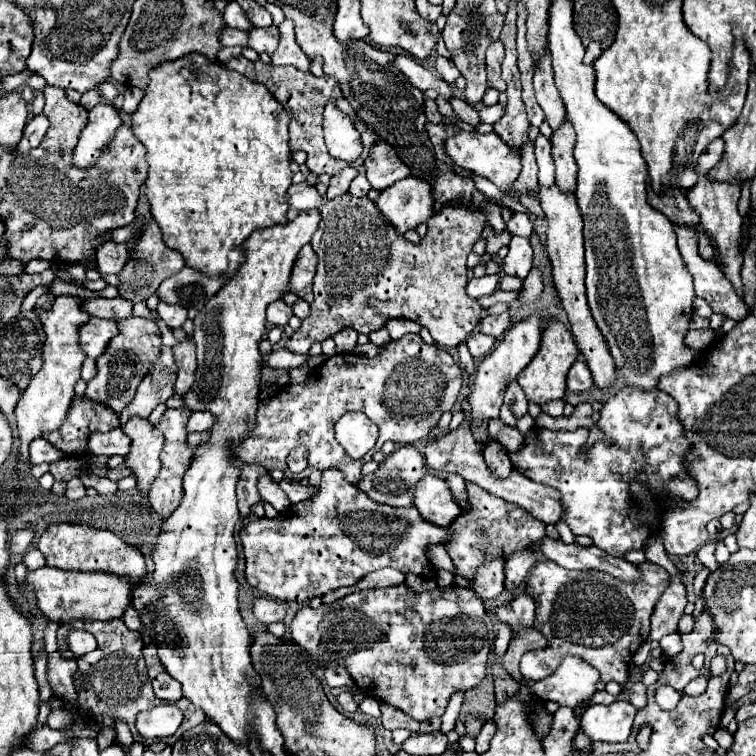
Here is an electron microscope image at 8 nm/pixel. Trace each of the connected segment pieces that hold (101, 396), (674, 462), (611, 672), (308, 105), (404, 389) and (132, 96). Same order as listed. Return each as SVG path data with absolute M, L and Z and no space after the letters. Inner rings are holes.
M137 316L117 320L117 326L119 334L107 344L105 352L97 358L97 374L91 382L87 382L85 396L91 400L105 402L119 414L131 402L131 396L135 396L139 382L147 376L147 372L153 368L153 362L159 358L161 332L155 322Z
M623 388L615 396L611 396L603 410L601 418L597 422L597 428L603 432L605 440L595 442L589 450L589 454L579 454L586 444L589 430L578 428L573 432L551 431L545 428L533 428L529 434L525 434L525 444L519 452L509 452L513 468L523 472L527 478L541 482L545 486L557 488L561 492L561 504L563 504L563 516L571 532L585 534L593 538L593 544L611 556L625 556L631 550L643 550L647 540L651 536L657 536L659 526L663 524L663 514L673 508L675 500L691 502L699 494L699 484L687 474L687 454L689 454L689 442L683 430L683 424L677 416L679 406L677 402L661 390L655 392L643 392L639 388ZM633 482L645 484L653 492L653 506L645 508L637 500L631 498L629 486Z
M551 560L539 562L533 568L531 576L527 578L525 586L537 604L535 628L547 638L549 646L543 650L531 650L521 658L523 678L525 680L543 680L551 672L555 672L555 668L561 664L563 656L579 656L601 672L603 682L615 680L623 686L629 680L627 668L629 668L631 658L635 656L639 646L649 640L649 622L651 622L649 618L655 610L655 604L659 602L661 594L669 586L669 572L665 568L651 564L651 562L641 564L639 568L643 568L643 580L639 584L623 584L623 582L615 580L613 576L607 576L605 572L595 572L595 570L577 572L577 570L561 568L559 564L555 564Z
M249 62L249 76L257 78L257 82L265 84L269 88L269 92L283 104L283 108L289 112L291 116L291 126L289 126L289 146L291 150L303 150L307 152L307 168L313 174L329 174L335 176L337 172L341 172L345 166L357 166L359 162L345 162L339 158L333 158L327 152L325 140L323 140L323 128L321 128L321 118L323 118L323 110L327 100L335 100L335 104L341 108L343 114L347 114L359 128L359 116L355 116L355 110L351 108L351 104L345 100L339 84L335 82L335 78L331 76L313 76L313 74L305 74L299 72L293 66L267 66L261 62Z
M405 334L399 340L391 340L375 358L335 354L319 370L313 368L303 386L287 384L269 398L269 404L259 402L257 422L249 437L235 446L235 452L243 462L259 464L267 472L283 470L287 474L285 458L293 448L305 446L309 450L309 466L299 474L301 478L307 478L315 468L339 468L351 484L359 484L365 458L353 460L347 456L335 439L335 422L349 410L361 410L379 426L381 436L375 450L381 450L387 440L413 444L419 438L427 438L441 414L453 408L461 382L463 372L453 356L437 344L425 344L419 334Z
M128 87L124 93L124 102L122 109L128 114L132 114L143 97L143 92L137 87Z

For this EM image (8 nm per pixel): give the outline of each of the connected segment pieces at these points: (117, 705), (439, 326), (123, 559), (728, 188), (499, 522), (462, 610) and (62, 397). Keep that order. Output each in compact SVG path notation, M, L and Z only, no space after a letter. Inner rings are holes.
M71 620L71 622L59 624L59 640L65 640L67 632L75 630L75 628L89 630L91 634L95 634L97 644L99 644L95 652L89 652L85 656L73 656L71 650L67 650L67 648L61 652L65 658L75 658L77 664L79 664L79 674L81 674L81 680L83 680L83 686L77 688L77 706L79 706L79 710L87 718L105 718L105 716L109 716L115 722L117 720L127 722L127 726L131 728L133 740L145 744L146 740L141 738L139 732L135 730L135 716L139 712L149 710L153 706L159 706L163 702L155 696L149 678L143 676L137 668L139 662L133 654L133 648L143 648L145 646L141 632L129 630L123 620L107 620L107 622ZM81 692L83 692L83 702L81 702Z
M343 194L335 200L327 200L321 206L321 222L311 240L311 246L319 256L319 266L313 280L315 302L311 304L311 314L303 320L301 328L285 340L285 348L289 352L307 354L313 342L323 342L345 326L353 326L357 332L369 334L373 330L379 330L387 318L407 318L425 326L431 332L433 340L443 348L457 346L459 342L467 340L483 318L483 308L475 298L467 296L465 292L465 262L467 254L471 252L471 246L481 236L487 216L473 202L471 212L465 210L467 208L459 208L459 204L447 204L443 212L433 214L427 220L427 234L421 238L421 244L415 246L403 236L395 236L391 224L383 220L383 216L377 212L375 204L369 198L355 198L351 194Z
M55 522L49 524L49 528L41 534L37 548L43 552L49 566L61 570L107 570L107 572L127 576L131 578L131 582L141 582L141 578L147 574L143 552L137 546L123 542L111 530L101 530L83 524Z
M715 138L705 150L703 154L699 156L697 160L697 166L695 166L695 172L697 172L697 184L693 188L689 188L685 192L685 198L687 202L691 204L691 208L697 212L699 220L701 220L701 230L705 230L717 244L717 256L719 256L719 266L721 266L721 272L723 276L733 284L735 292L743 298L743 282L741 282L741 262L743 262L743 256L741 256L741 246L739 246L739 238L741 238L741 224L743 224L743 218L737 210L737 204L739 204L739 198L741 198L741 186L735 182L735 184L729 184L729 182L715 182L715 180L709 180L709 170L721 160L723 156L723 140L721 138Z
M467 482L467 502L469 508L461 508L461 514L447 526L449 540L447 540L447 552L453 560L455 574L463 578L473 578L477 568L481 564L487 564L487 560L511 556L519 550L529 548L533 542L545 538L545 524L537 518L533 518L525 508L505 502L503 498L491 496L485 492L479 484Z
M407 584L387 590L353 592L331 604L321 604L319 608L301 608L293 616L289 632L321 668L345 668L365 696L387 702L419 722L443 716L453 692L469 690L485 678L489 652L495 640L493 622L485 612L483 600L473 590L459 586L437 586L421 594L411 590Z
M59 296L53 302L49 312L39 314L43 328L45 328L45 346L43 346L43 368L31 378L25 392L21 392L21 400L15 408L17 430L19 430L19 462L29 462L29 444L35 438L41 438L45 432L59 428L67 416L69 404L73 400L73 388L81 378L81 364L85 360L85 352L79 348L77 328L89 320L85 312L79 310L79 298L73 296Z

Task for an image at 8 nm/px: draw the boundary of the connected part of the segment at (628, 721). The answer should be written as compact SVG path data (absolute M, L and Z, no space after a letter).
M615 700L613 704L593 704L579 718L581 732L591 740L625 742L631 734L635 714L637 708L627 700Z

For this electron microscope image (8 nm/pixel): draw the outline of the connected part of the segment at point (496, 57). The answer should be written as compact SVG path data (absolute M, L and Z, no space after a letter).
M501 40L493 42L487 48L487 80L489 80L489 86L497 88L499 92L505 90L505 82L501 78L501 62L503 62L503 56L505 56L505 48L503 48L503 42Z

